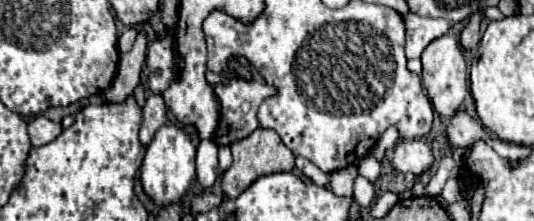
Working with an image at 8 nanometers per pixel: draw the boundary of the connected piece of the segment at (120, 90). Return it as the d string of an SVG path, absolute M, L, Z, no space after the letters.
M140 31L138 37L136 37L134 47L128 53L120 55L118 77L114 79L114 85L110 85L110 89L104 91L106 101L122 103L138 87L140 71L142 71L142 61L146 59L146 45L148 45L148 35L144 31Z

